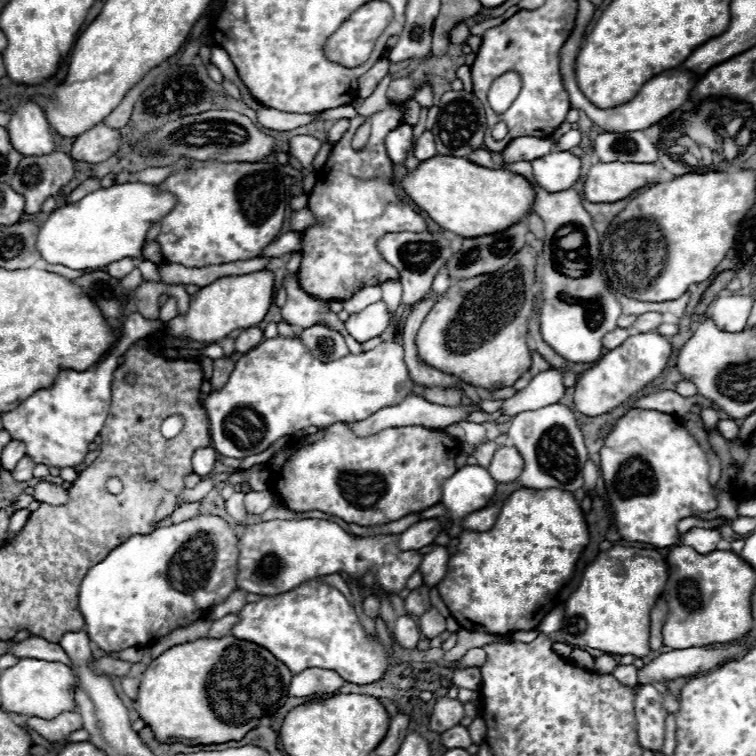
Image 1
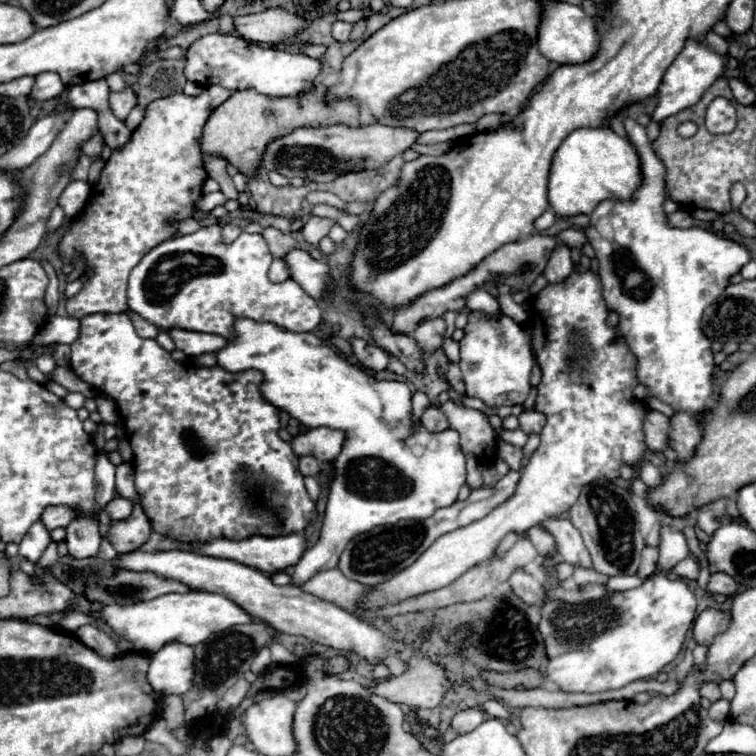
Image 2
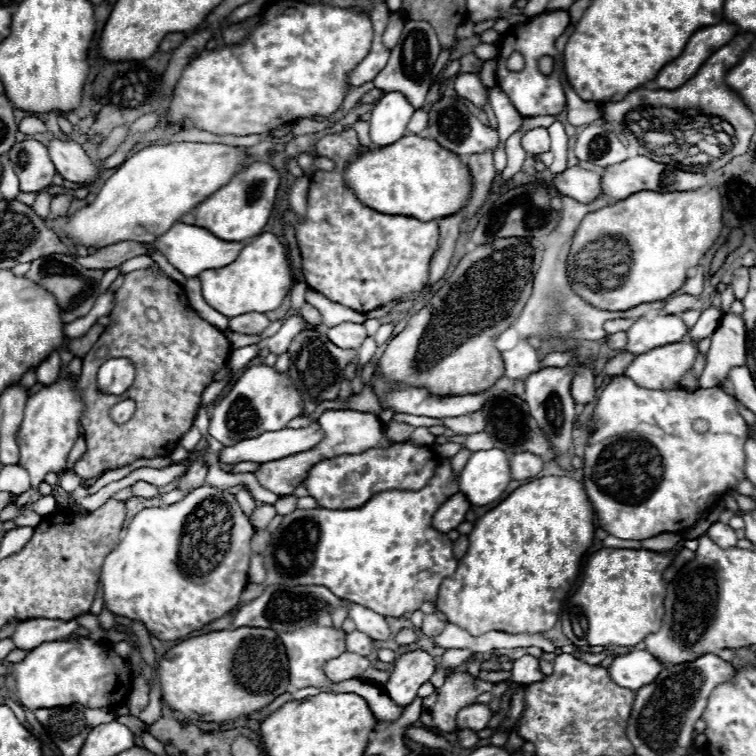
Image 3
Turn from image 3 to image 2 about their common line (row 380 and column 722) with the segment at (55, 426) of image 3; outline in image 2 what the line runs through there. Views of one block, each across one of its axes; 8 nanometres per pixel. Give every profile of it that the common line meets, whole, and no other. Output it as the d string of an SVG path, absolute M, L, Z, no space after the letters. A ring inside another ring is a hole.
M688 38L682 52L676 56L676 60L670 64L670 68L666 70L660 88L658 88L658 104L654 108L652 118L656 122L662 122L664 118L678 114L684 108L694 106L702 94L722 76L724 72L724 56L720 56L718 52L714 52L704 40L692 40Z

